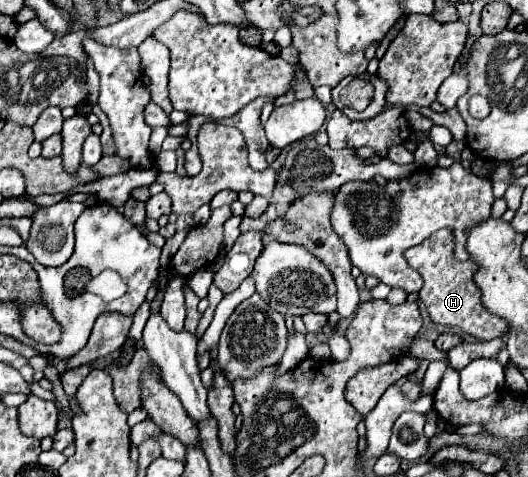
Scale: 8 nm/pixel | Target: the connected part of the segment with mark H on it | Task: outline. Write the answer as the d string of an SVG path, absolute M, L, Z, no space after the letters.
M447 228L435 232L423 244L409 248L405 252L405 258L407 258L409 266L415 268L423 276L423 288L419 292L419 300L427 306L427 312L429 312L433 324L459 328L479 340L491 340L491 338L503 336L507 332L507 322L501 320L499 316L489 314L481 306L481 294L473 282L475 264L453 260L453 236Z

